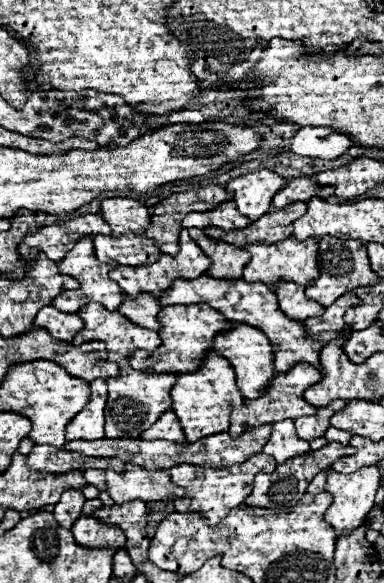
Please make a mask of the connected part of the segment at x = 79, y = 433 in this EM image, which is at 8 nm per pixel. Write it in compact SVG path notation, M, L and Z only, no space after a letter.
M92 380L90 390L90 402L66 426L66 440L98 440L104 436L104 406L108 398L104 380Z

